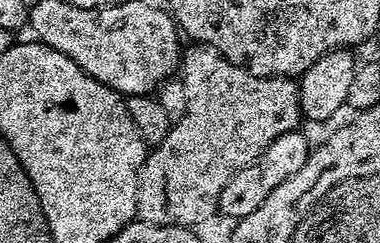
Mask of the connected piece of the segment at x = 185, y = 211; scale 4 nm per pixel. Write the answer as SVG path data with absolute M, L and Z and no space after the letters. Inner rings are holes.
M190 44L184 50L179 77L186 89L187 109L178 122L173 123L167 139L152 146L141 168L137 188L137 217L156 225L188 225L201 227L218 212L217 204L223 187L243 167L247 167L275 139L284 133L294 132L297 121L302 120L298 82L291 77L260 77L251 75L242 65L228 61L210 45Z

